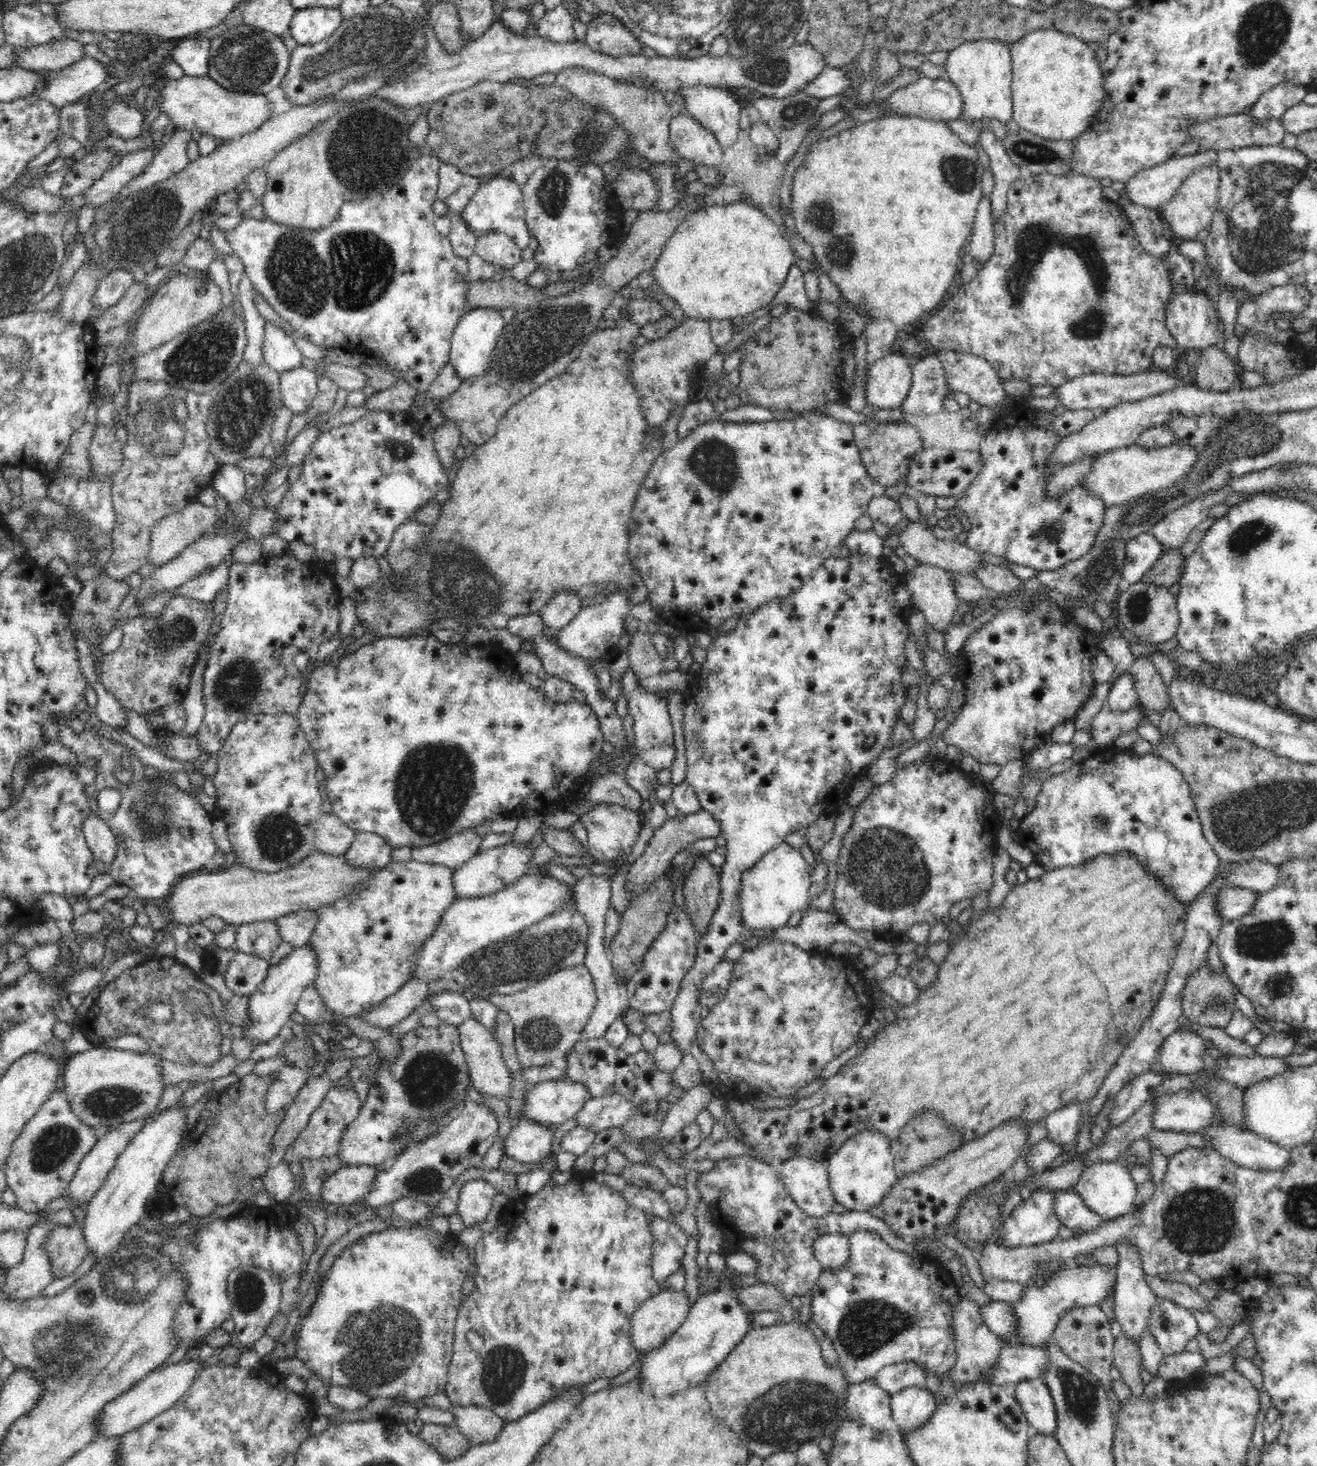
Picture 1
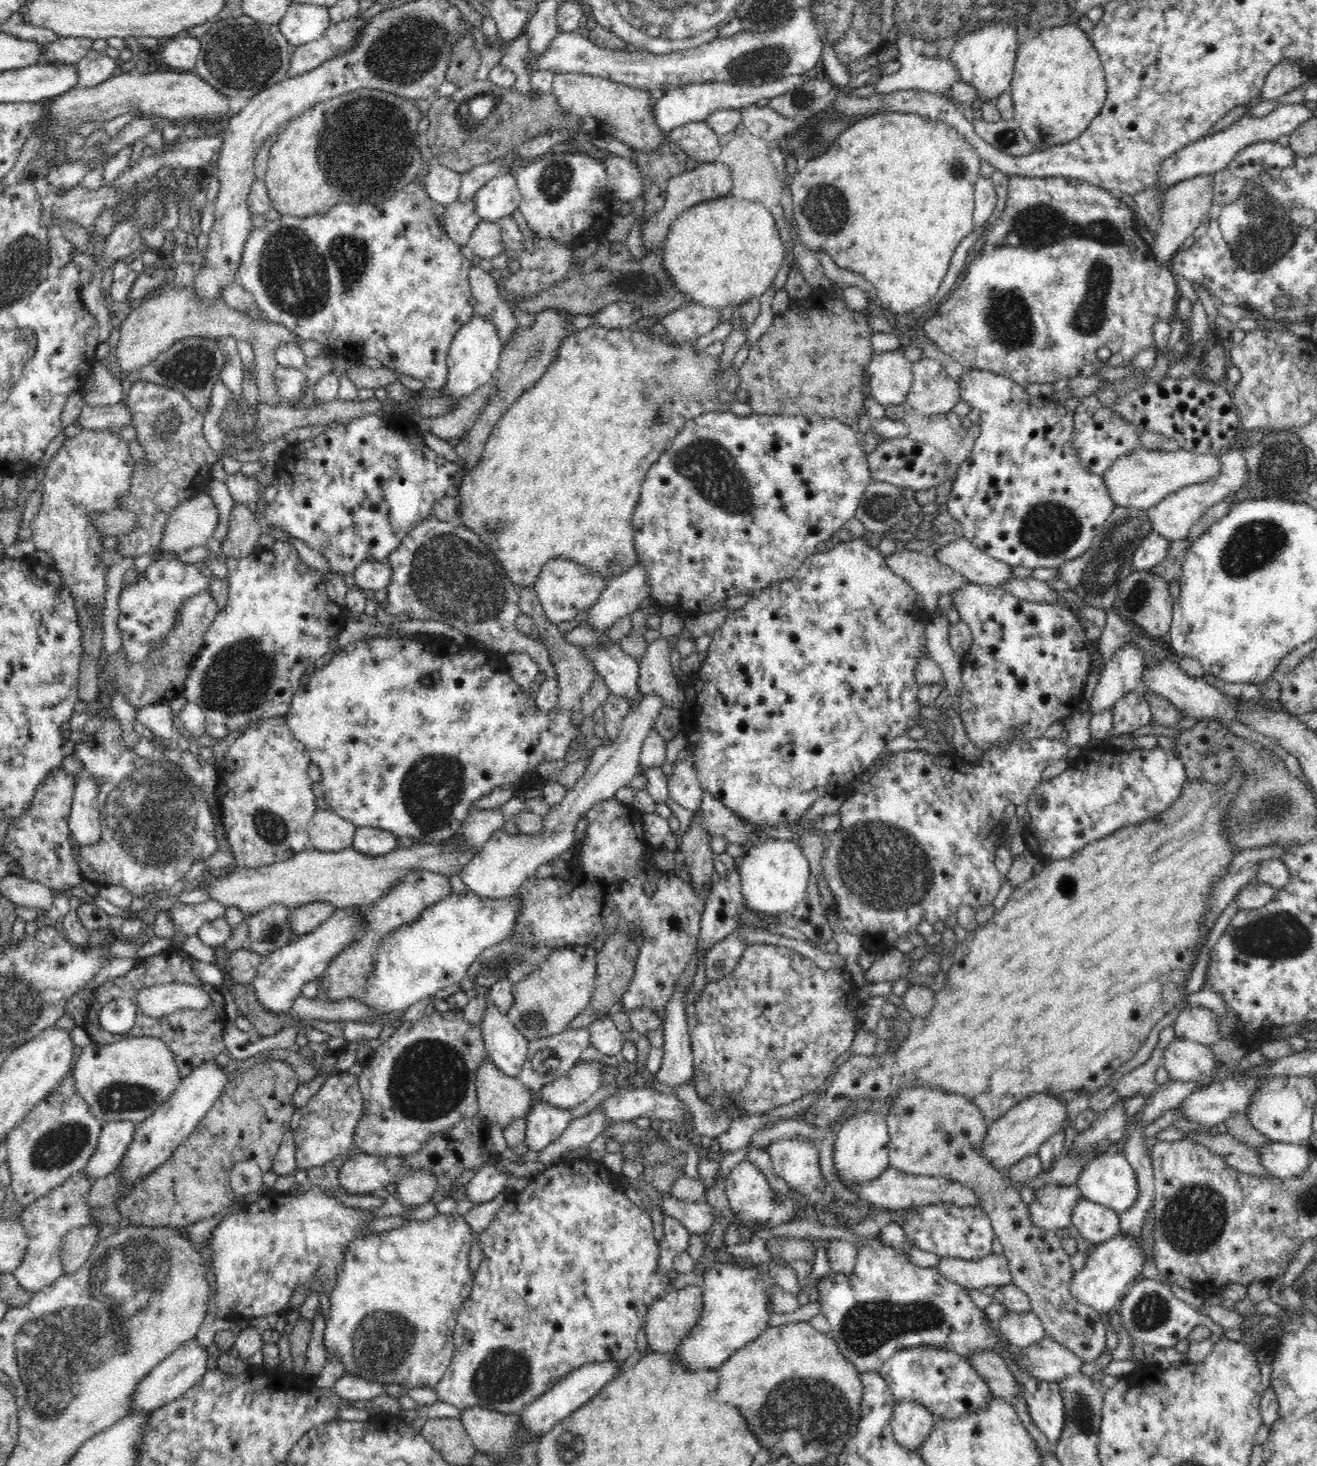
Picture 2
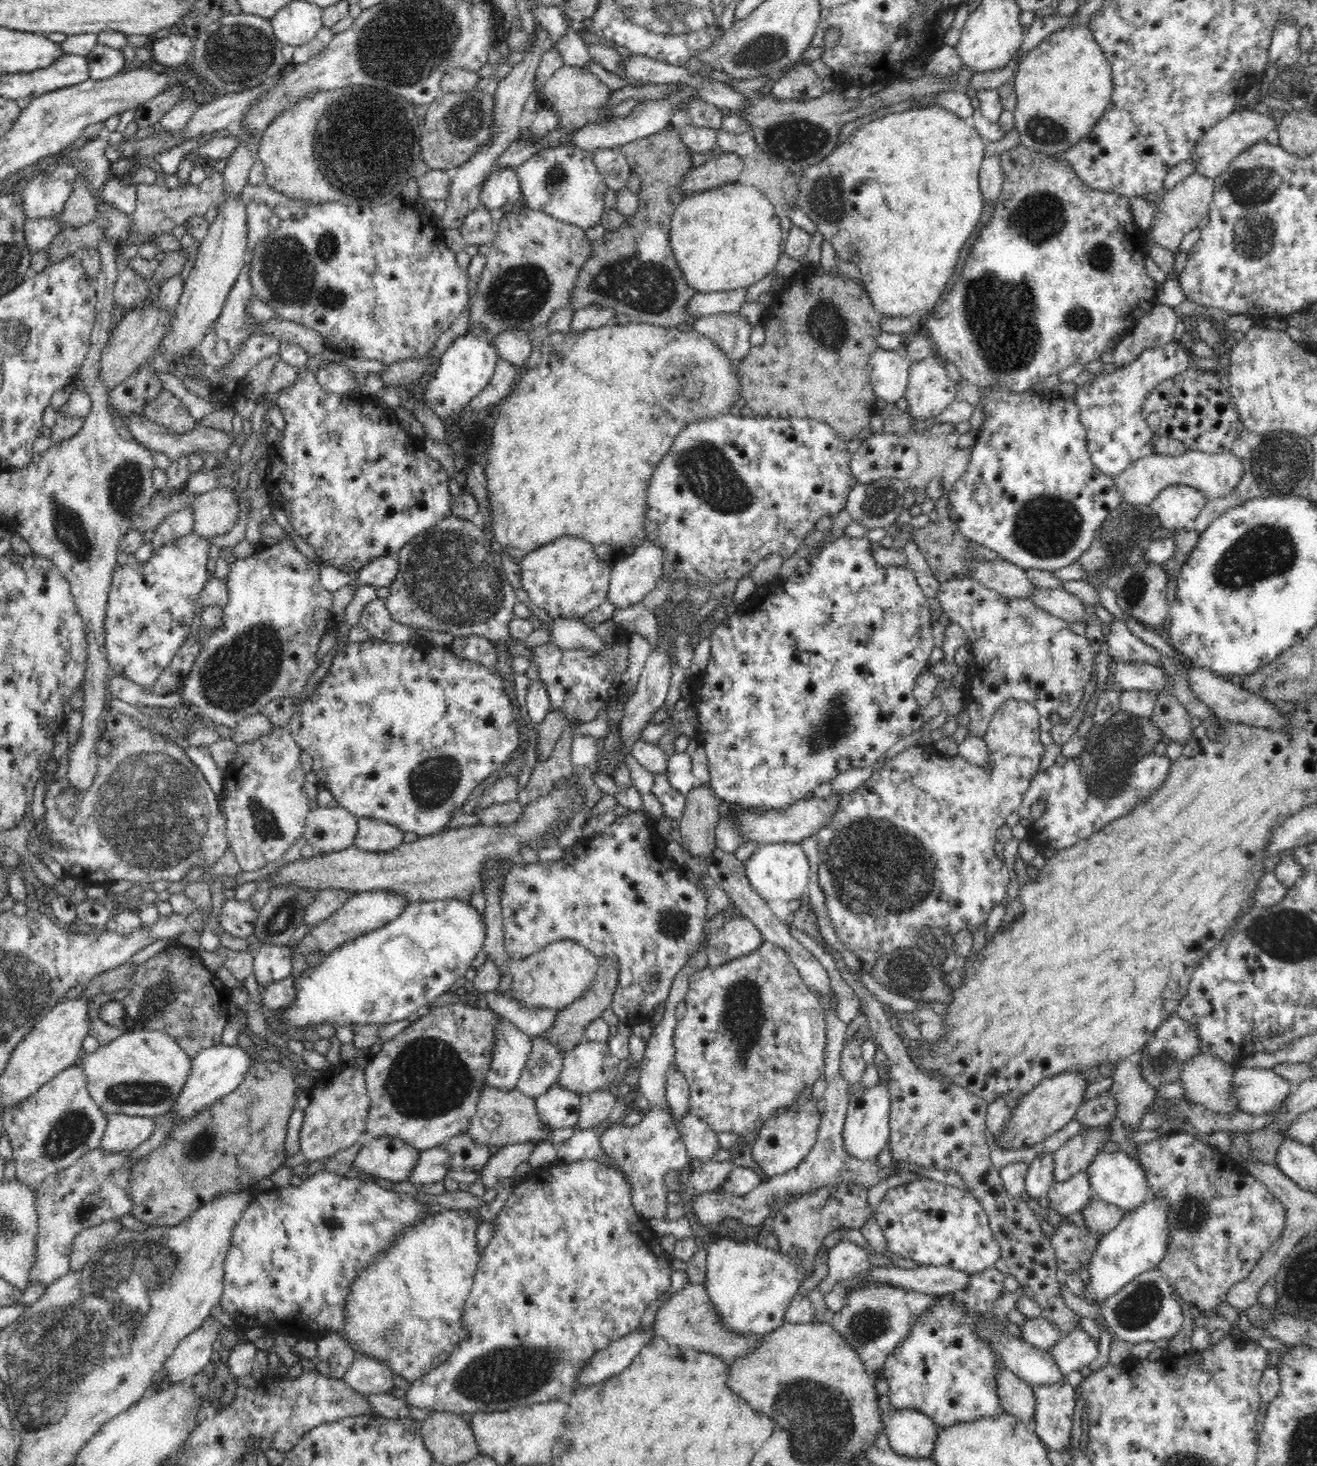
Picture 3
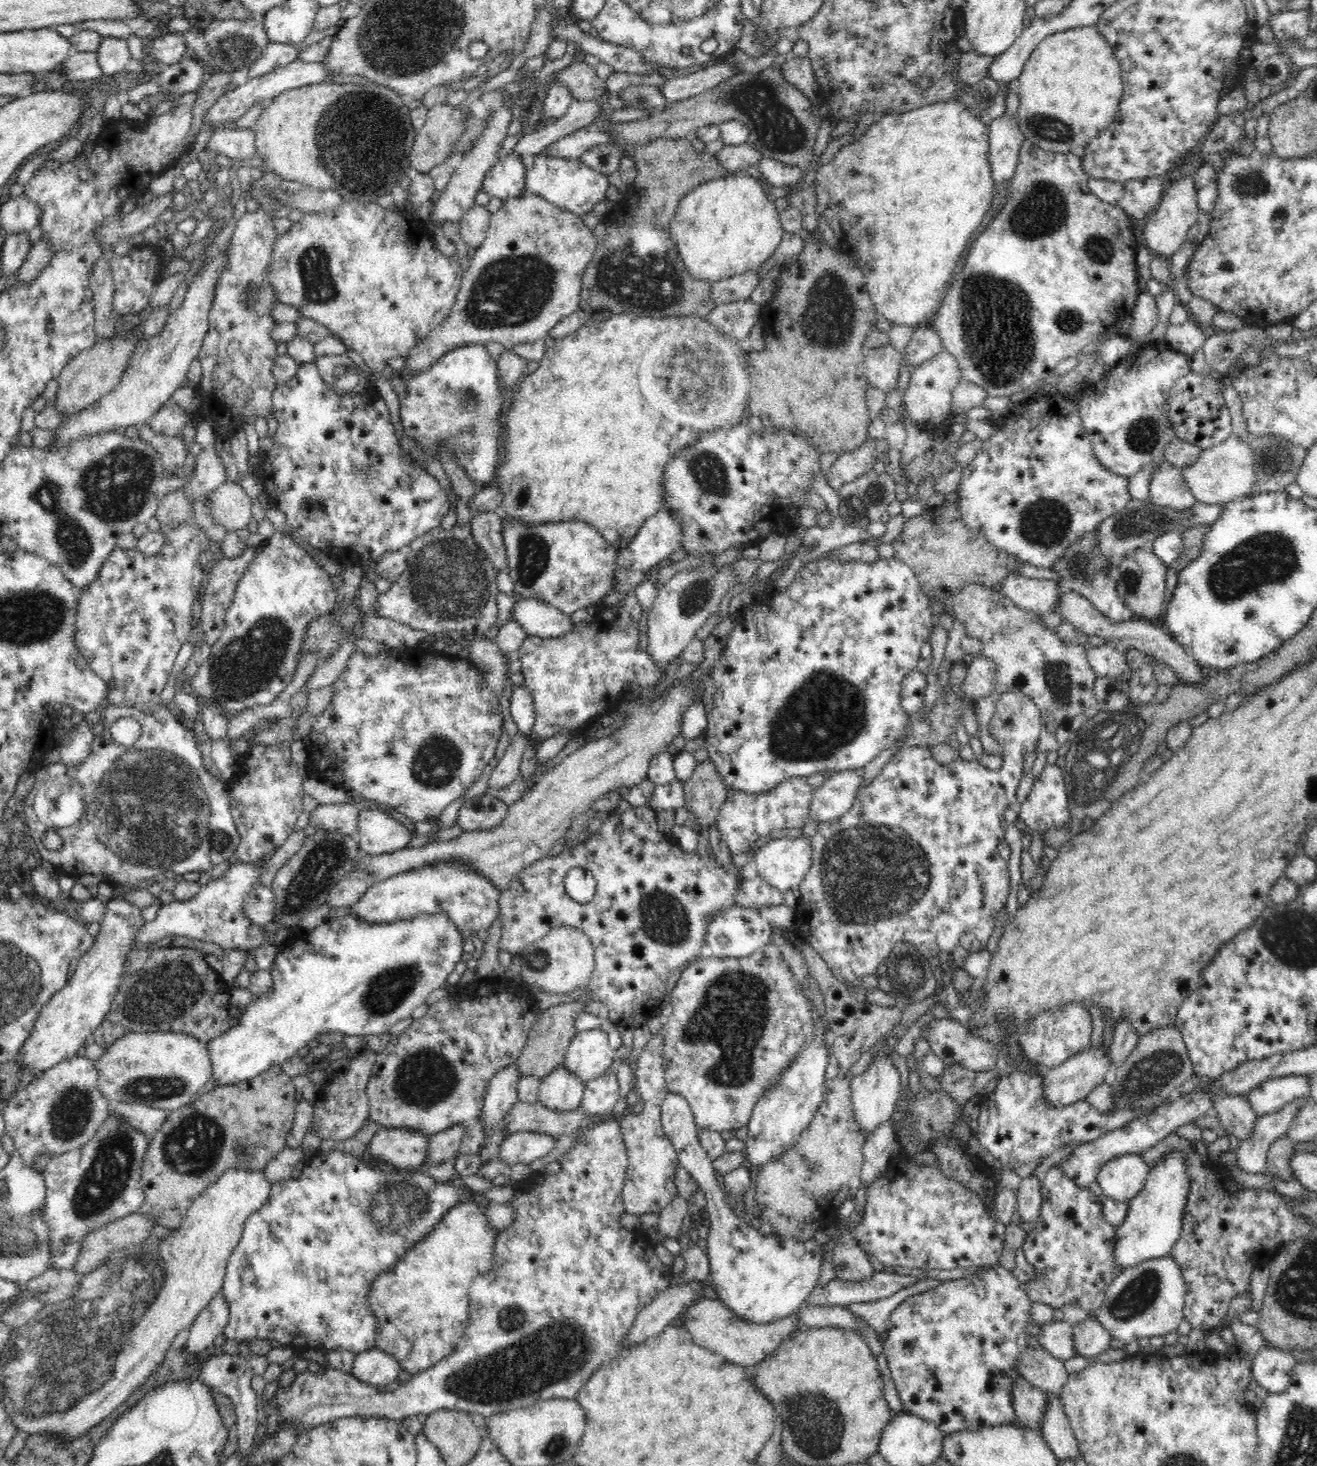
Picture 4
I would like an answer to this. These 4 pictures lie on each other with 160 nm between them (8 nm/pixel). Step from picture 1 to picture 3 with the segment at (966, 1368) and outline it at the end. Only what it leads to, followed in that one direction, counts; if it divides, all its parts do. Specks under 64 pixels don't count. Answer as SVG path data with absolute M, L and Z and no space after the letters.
M1005 1367L997 1371L996 1381L1000 1404L1005 1412L1024 1424L1032 1425L1036 1400L1033 1386Z

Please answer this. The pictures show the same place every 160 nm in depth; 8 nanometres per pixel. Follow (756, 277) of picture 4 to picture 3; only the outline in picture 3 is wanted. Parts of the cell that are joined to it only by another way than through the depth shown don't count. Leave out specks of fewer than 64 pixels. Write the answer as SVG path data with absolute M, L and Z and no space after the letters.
M737 288L720 292L697 292L686 306L692 315L692 324L700 317L711 314L738 313L746 302L746 291L745 288Z

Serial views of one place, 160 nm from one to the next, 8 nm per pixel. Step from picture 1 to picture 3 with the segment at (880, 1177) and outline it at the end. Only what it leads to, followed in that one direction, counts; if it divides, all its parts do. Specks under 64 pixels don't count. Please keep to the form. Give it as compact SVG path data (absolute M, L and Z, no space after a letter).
M880 1080L875 1087L862 1088L856 1090L854 1094L849 1096L849 1106L847 1109L847 1115L845 1118L845 1124L843 1128L843 1141L846 1151L852 1155L852 1157L864 1162L868 1158L877 1159L880 1151L889 1144L890 1134L890 1112L891 1112L891 1100L890 1093L888 1093L888 1087Z

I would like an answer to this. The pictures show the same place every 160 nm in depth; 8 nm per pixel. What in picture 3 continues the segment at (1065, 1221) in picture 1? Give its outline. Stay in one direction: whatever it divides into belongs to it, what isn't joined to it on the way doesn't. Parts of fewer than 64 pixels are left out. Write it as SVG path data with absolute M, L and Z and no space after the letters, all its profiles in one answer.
M1092 1198L1082 1213L1086 1227L1104 1235L1116 1228L1127 1212L1102 1199Z

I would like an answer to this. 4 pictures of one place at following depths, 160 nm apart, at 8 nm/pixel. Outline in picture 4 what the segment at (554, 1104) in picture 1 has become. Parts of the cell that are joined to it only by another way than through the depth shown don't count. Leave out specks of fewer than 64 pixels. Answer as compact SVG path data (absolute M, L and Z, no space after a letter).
M600 1027L576 1031L567 1048L566 1069L578 1076L580 1082L589 1080L610 1070L614 1060L613 1050L608 1044L608 1034Z

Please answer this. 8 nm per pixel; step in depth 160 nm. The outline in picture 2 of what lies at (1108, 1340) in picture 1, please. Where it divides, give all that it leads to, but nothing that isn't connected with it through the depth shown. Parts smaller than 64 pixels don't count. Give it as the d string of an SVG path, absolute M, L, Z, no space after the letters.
M908 1085L900 1089L886 1114L886 1121L892 1167L910 1174L954 1180L976 1193L979 1205L990 1217L994 1234L1002 1244L1003 1255L1009 1262L1011 1283L1029 1296L1031 1312L1043 1323L1047 1337L1072 1351L1084 1363L1108 1352L1108 1328L1102 1324L1101 1314L1078 1302L1070 1292L1071 1256L1062 1249L1061 1238L1032 1223L1029 1204L1024 1203L1020 1191L1008 1183L1004 1175L1006 1170L992 1167L982 1155L982 1142L993 1121L984 1119L968 1097L926 1085Z

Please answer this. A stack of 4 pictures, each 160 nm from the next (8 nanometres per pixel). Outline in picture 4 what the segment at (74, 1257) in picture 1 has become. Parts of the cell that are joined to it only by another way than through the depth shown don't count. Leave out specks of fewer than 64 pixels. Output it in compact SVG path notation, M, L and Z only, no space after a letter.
M142 1211L112 1221L84 1238L74 1270L81 1275L94 1272L112 1252L126 1250L151 1237L155 1222Z

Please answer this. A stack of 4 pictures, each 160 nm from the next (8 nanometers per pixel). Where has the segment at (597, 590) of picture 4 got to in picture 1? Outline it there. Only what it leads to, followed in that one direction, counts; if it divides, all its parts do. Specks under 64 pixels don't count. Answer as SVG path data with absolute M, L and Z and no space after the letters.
M558 591L550 597L539 613L547 630L555 632L570 624L582 608L576 591Z

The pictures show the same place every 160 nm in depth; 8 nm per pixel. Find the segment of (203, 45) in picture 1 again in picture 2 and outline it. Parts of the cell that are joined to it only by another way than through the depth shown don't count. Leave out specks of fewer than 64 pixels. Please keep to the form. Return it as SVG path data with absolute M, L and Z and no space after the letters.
M184 34L161 42L156 52L162 62L174 68L182 68L183 72L193 72L200 47L199 40Z

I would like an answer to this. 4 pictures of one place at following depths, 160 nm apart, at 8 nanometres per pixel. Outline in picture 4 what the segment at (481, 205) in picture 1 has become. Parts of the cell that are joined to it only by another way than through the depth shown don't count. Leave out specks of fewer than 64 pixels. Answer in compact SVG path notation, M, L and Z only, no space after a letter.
M510 154L498 159L486 173L484 192L502 201L515 197L525 190L526 167L518 154Z

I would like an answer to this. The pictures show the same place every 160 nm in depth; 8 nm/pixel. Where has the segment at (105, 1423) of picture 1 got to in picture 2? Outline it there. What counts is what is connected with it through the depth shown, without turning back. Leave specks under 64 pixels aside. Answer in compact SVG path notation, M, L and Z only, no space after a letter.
M196 1339L176 1348L140 1382L132 1396L132 1402L128 1406L128 1415L132 1411L144 1411L144 1413L150 1414L150 1412L180 1398L193 1384L199 1383L206 1375L208 1356L206 1348L200 1346Z

